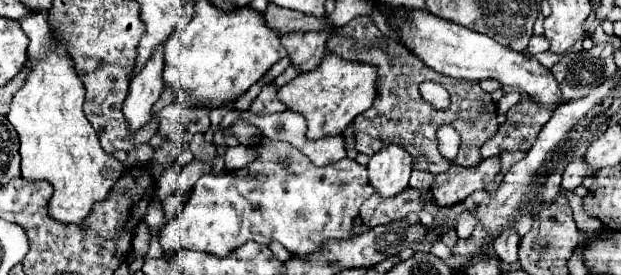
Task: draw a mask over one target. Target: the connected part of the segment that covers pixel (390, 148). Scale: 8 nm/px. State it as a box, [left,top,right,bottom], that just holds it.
[368,145,412,197]

